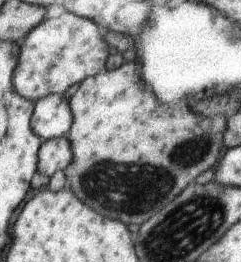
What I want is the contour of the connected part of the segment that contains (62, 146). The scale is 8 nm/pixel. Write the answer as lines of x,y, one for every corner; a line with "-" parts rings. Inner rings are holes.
68,136
43,141
38,153
38,170
51,176
57,170
65,170
72,162
73,150

